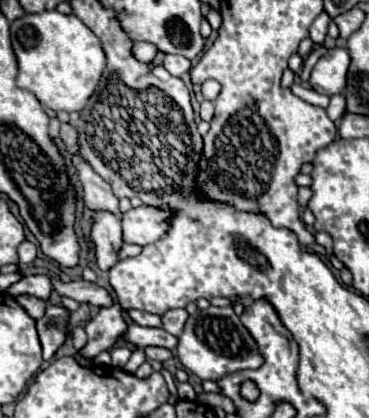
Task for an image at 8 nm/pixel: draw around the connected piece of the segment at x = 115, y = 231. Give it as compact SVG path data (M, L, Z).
M95 212L91 238L95 242L97 264L107 272L119 262L119 250L123 246L121 220L111 212Z

